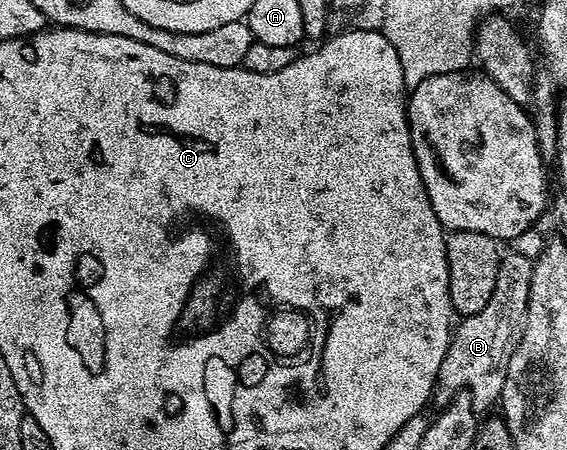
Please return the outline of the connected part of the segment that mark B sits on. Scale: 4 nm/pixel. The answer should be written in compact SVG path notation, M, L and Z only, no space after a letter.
M511 250L499 259L496 290L492 290L492 298L488 298L484 310L459 319L453 329L444 362L440 362L438 371L436 400L439 400L439 405L449 404L459 392L465 391L470 393L470 403L479 414L486 414L493 404L495 407L501 401L508 362L522 336L533 269L531 260Z

